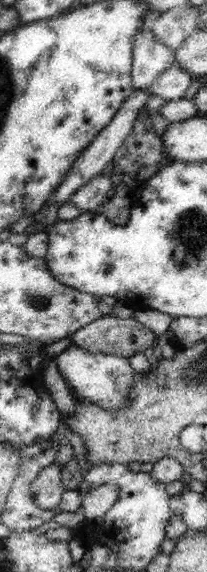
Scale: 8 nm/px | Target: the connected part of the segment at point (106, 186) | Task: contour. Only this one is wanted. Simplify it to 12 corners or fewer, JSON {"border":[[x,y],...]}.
{"border":[[101,173],[76,190],[72,204],[83,213],[94,212],[114,190]]}

